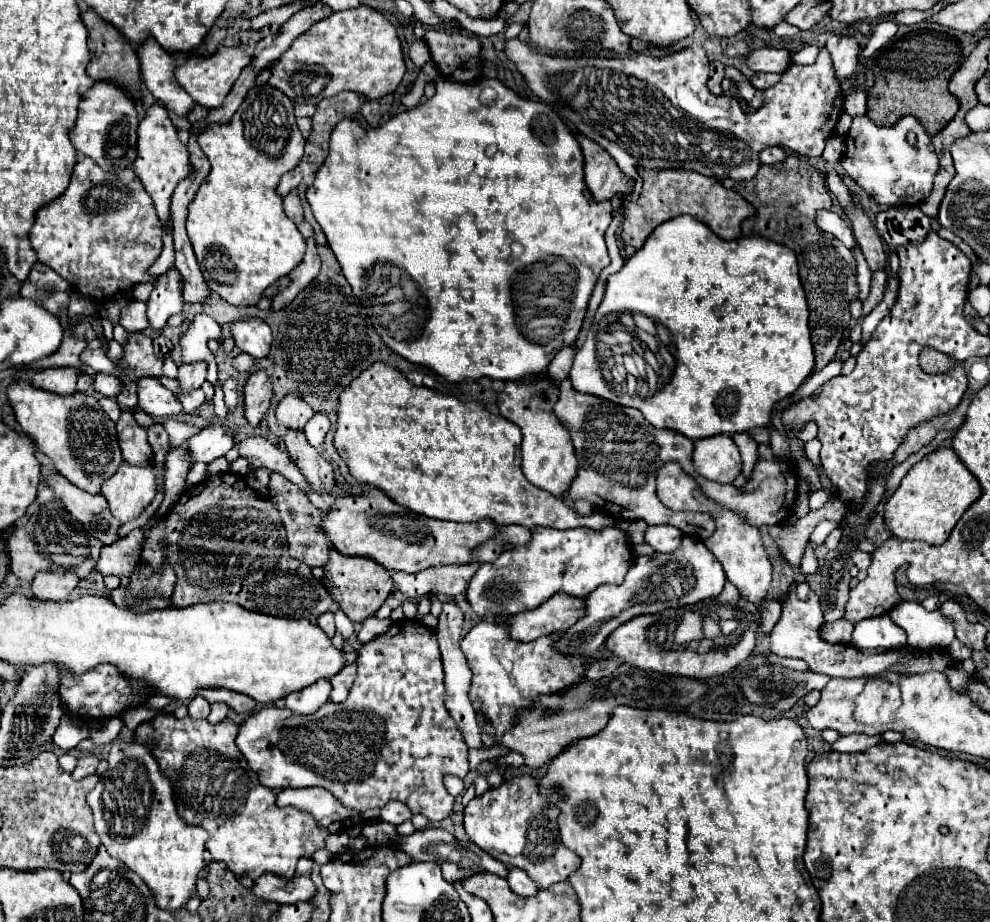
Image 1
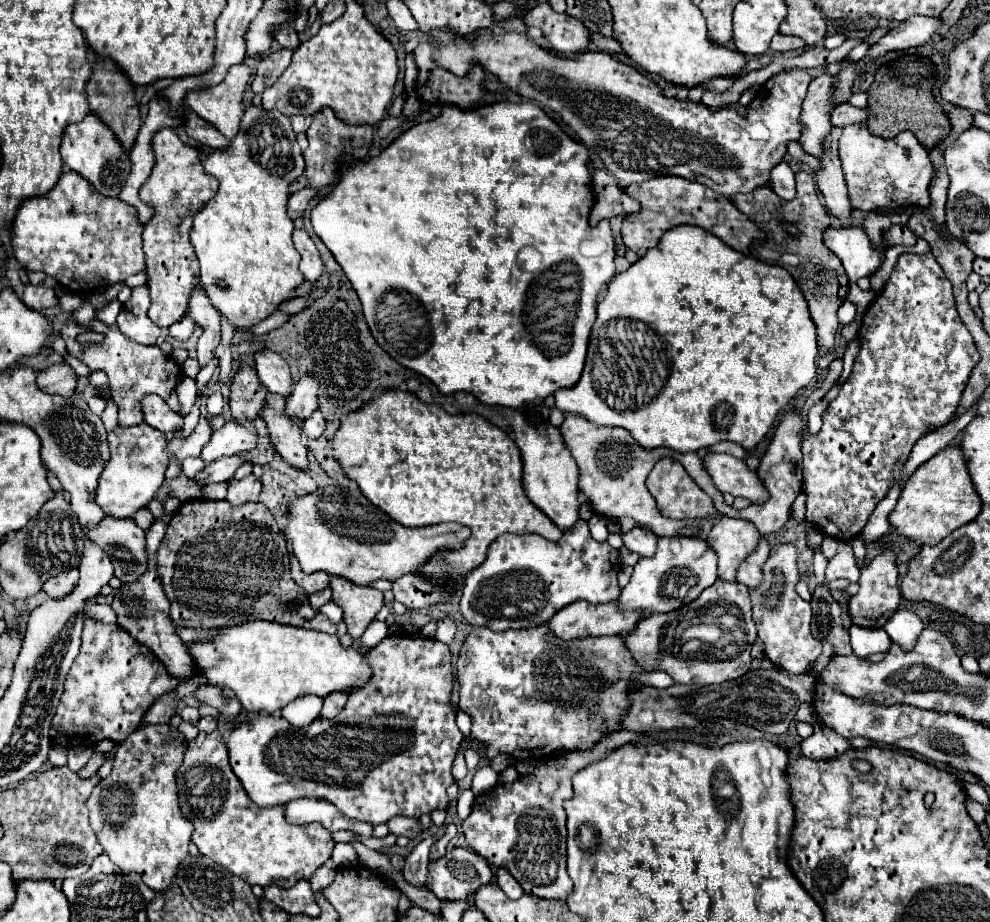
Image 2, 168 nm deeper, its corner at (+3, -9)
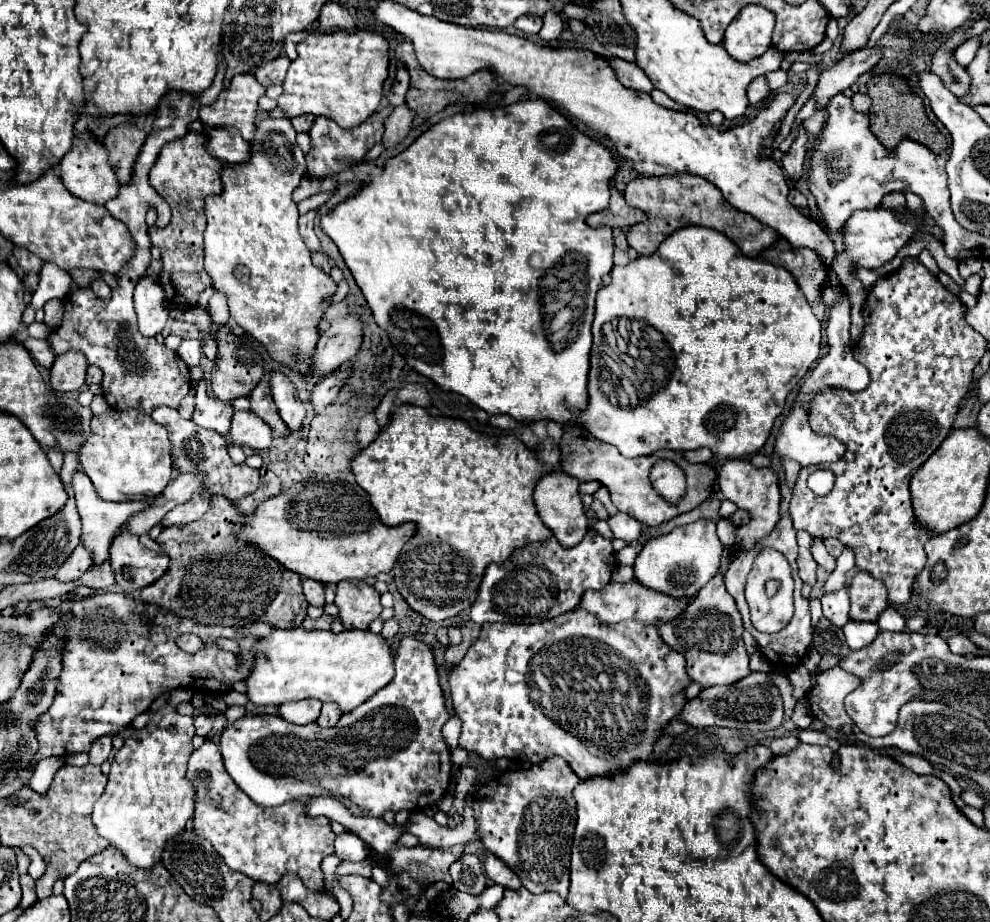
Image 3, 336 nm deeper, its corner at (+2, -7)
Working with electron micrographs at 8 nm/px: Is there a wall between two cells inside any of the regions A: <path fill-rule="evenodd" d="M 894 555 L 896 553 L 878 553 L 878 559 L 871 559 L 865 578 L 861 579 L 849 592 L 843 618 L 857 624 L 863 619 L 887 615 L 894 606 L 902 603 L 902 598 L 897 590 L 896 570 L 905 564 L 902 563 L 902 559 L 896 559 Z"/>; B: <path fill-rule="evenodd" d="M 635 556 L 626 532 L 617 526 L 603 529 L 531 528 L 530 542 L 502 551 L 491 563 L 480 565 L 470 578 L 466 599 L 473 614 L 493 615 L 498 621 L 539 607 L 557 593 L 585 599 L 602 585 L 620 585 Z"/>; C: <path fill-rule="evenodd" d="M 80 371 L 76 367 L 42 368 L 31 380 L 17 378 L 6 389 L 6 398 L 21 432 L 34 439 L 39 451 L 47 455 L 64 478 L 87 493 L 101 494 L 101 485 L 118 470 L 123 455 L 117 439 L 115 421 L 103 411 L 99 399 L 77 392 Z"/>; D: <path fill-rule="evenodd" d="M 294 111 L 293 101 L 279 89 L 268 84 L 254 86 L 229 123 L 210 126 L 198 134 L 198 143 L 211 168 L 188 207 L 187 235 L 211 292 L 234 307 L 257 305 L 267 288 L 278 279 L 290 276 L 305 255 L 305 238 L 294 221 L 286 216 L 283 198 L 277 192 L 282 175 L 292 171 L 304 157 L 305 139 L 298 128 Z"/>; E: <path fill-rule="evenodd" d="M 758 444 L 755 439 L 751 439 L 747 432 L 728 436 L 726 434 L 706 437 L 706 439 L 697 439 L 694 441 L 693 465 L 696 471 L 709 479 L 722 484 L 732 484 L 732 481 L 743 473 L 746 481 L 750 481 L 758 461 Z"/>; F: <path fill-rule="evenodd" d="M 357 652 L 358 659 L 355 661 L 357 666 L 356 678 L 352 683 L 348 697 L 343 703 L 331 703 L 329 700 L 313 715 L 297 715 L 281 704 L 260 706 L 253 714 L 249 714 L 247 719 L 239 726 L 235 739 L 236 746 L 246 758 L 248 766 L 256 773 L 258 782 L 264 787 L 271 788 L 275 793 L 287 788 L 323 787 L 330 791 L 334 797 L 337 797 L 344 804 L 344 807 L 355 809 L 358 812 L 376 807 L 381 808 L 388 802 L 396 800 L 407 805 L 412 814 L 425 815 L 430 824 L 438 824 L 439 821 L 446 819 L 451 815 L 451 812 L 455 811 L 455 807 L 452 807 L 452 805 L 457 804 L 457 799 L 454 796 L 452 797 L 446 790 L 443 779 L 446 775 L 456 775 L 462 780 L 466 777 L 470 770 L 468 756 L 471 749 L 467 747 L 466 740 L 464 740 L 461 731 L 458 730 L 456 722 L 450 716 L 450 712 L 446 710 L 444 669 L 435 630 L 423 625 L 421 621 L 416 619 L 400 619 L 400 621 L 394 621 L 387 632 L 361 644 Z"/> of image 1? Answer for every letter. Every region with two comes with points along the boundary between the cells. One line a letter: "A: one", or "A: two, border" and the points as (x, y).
A: one
B: one
C: two, border (31, 380), (35, 386), (56, 394), (68, 395), (77, 392)
D: one
E: two, border (732, 437), (740, 453), (742, 472)
F: one

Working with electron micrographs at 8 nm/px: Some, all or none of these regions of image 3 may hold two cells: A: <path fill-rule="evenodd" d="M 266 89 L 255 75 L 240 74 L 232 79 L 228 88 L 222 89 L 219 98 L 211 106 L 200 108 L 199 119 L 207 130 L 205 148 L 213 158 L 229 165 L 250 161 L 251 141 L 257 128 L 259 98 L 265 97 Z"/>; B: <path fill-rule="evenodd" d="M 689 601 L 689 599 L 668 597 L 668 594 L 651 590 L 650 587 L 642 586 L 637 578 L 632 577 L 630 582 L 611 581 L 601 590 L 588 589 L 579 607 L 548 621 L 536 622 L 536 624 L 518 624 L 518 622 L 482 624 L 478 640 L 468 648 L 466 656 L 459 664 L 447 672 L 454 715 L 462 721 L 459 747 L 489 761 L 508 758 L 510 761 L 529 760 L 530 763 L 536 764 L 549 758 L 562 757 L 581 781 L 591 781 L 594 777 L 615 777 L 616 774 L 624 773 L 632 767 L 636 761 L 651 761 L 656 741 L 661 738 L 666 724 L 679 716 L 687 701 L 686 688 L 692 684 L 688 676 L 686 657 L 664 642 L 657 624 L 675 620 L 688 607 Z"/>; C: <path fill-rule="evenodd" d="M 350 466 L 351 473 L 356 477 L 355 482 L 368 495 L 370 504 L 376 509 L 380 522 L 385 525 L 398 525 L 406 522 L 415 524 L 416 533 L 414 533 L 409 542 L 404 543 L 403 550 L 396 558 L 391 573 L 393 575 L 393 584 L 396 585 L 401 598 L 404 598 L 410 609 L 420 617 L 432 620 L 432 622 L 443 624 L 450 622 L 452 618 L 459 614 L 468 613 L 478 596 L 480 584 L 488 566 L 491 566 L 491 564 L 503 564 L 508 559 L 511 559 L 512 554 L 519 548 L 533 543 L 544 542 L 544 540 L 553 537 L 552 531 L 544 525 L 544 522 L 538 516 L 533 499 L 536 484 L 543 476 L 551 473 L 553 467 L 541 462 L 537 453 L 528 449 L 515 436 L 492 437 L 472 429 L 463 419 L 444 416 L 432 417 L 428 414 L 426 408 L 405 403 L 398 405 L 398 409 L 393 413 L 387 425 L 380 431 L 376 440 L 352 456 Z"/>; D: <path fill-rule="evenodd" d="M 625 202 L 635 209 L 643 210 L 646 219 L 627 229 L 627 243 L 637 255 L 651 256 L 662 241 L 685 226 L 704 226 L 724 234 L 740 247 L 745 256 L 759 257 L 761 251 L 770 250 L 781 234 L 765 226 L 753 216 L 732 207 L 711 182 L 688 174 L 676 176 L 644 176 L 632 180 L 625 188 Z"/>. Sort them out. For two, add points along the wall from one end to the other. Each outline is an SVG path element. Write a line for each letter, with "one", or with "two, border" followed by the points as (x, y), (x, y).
A: two, border (207, 130), (209, 128), (232, 126), (245, 139), (250, 141)
B: two, border (579, 607), (587, 609), (603, 621), (616, 622), (624, 619), (636, 619), (656, 626)
C: one
D: one

